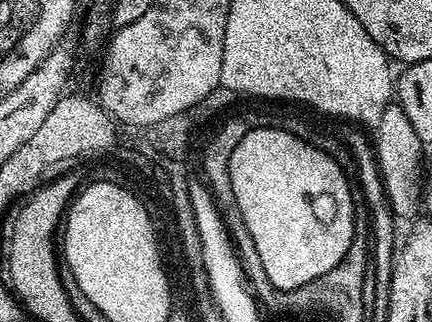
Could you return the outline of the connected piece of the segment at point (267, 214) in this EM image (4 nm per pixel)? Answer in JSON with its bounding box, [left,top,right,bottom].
[228,128,354,289]

